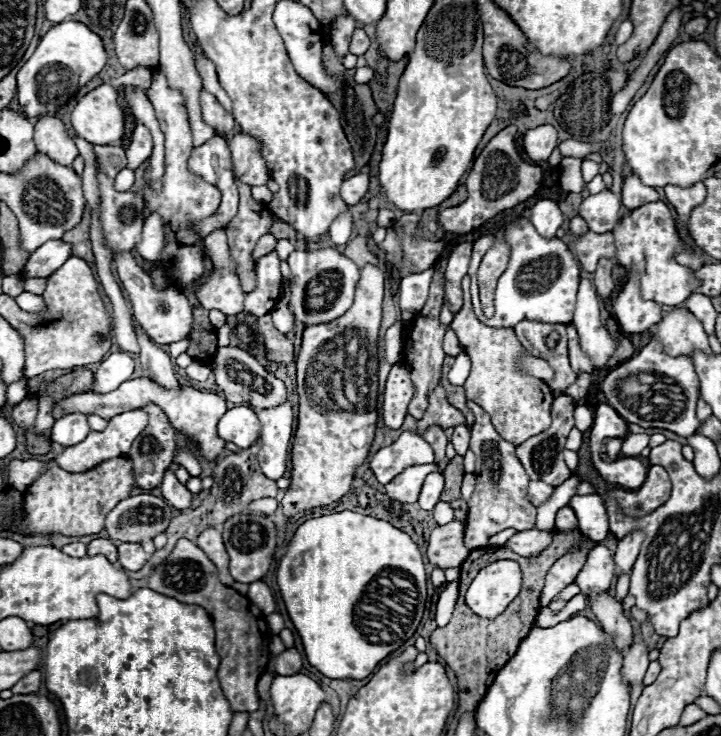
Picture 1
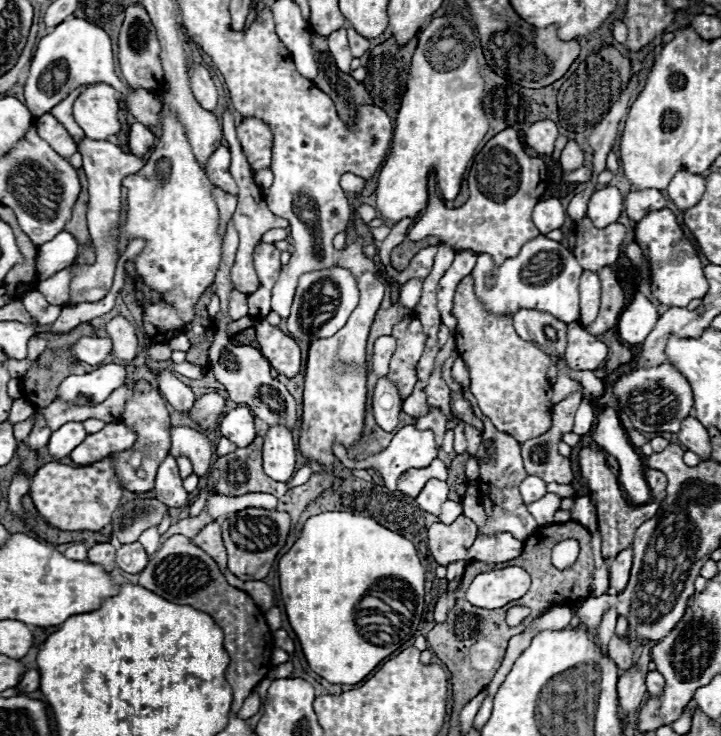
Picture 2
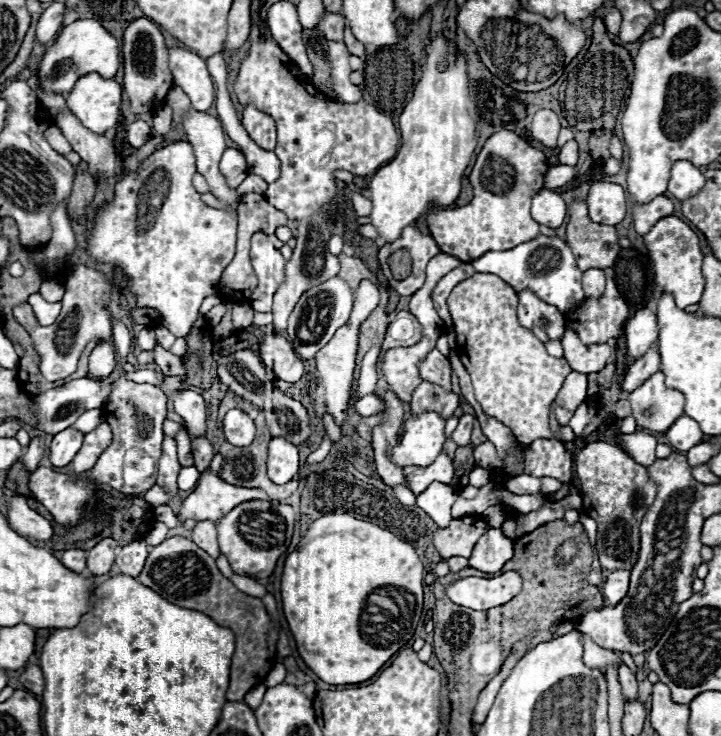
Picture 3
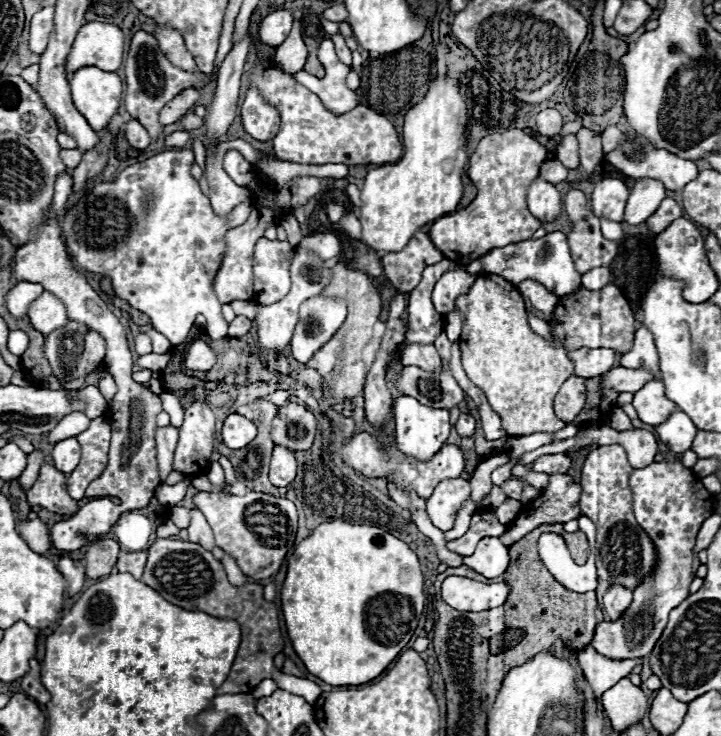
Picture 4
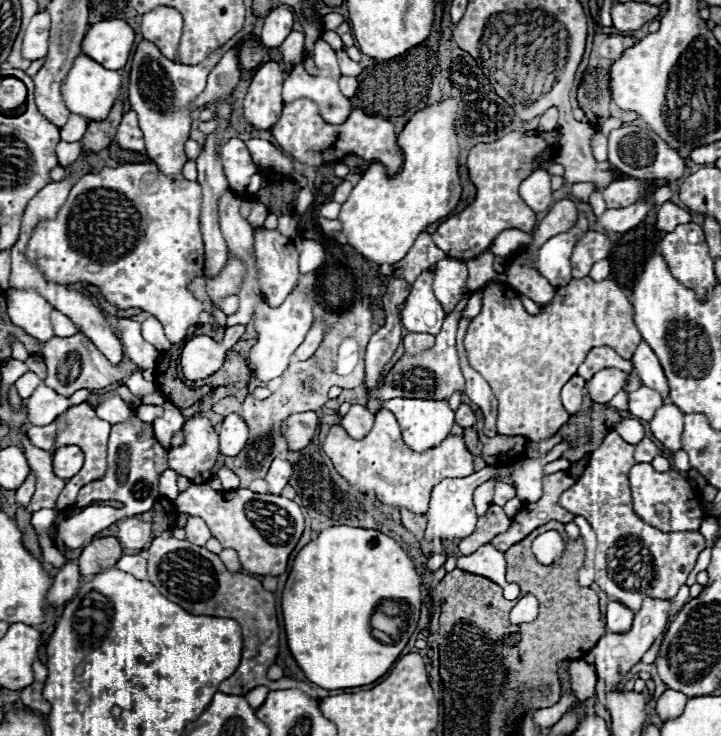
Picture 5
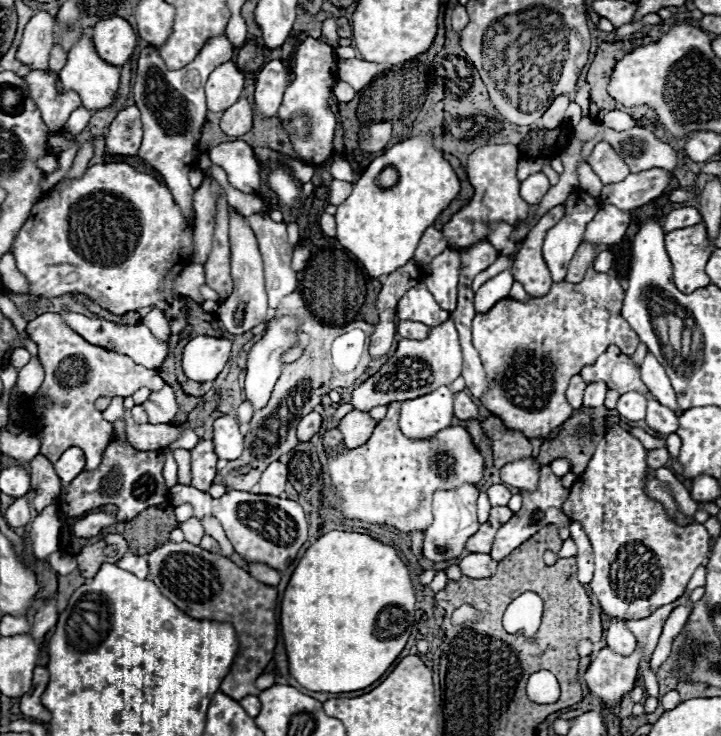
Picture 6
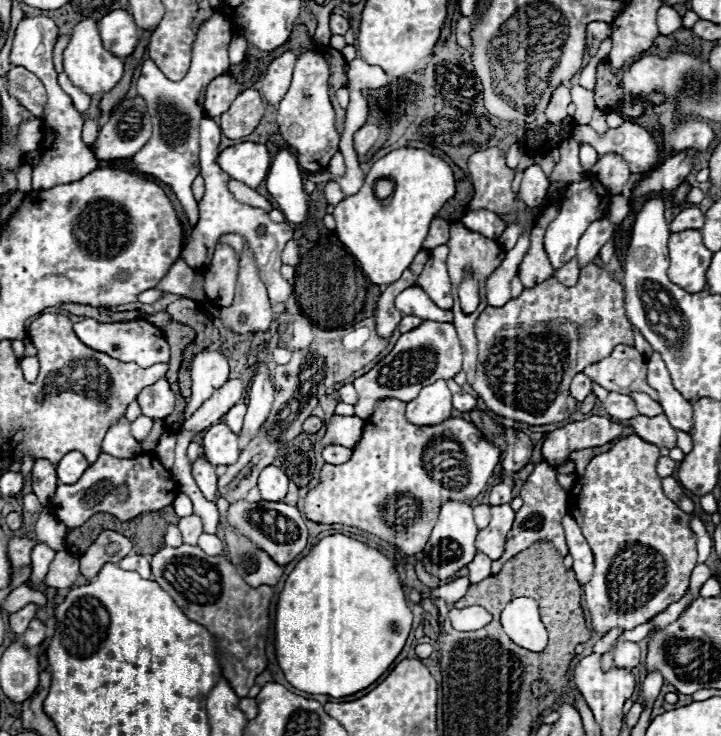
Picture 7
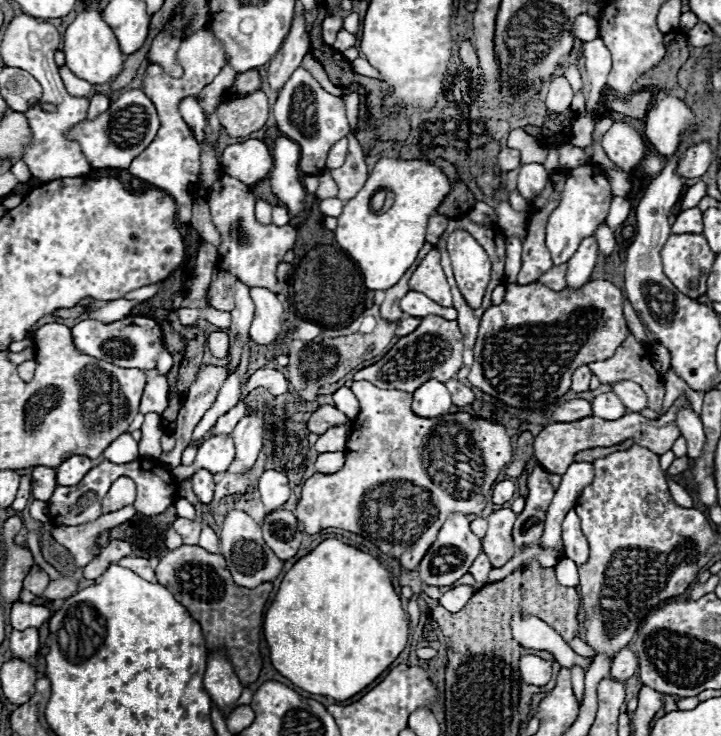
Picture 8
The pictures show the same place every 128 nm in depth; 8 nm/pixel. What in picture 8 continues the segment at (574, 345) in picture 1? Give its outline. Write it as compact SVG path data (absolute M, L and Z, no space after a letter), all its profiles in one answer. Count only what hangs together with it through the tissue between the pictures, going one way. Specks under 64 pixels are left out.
M632 334L626 336L616 354L602 362L588 364L592 374L600 378L602 384L612 384L616 380L632 380L642 386L648 408L654 412L662 410L664 404L664 380L652 366L652 350L640 342Z

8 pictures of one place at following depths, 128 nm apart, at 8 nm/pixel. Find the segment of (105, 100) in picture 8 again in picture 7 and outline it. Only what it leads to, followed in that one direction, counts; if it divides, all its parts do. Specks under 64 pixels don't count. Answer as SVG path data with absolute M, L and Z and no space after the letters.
M90 116L84 120L84 132L82 132L82 140L86 144L90 144L92 140L96 140L98 134L98 116Z

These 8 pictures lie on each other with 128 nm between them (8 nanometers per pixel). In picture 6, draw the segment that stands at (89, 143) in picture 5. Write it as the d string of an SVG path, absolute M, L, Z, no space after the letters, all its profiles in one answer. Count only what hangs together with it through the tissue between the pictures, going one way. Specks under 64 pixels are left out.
M126 62L126 64L122 66L120 90L118 90L114 102L112 102L110 106L106 106L106 108L102 108L102 110L98 110L98 112L92 114L92 118L90 118L90 132L92 132L92 136L104 134L104 130L108 128L108 124L110 124L110 122L116 118L116 114L124 108L124 102L126 102L128 92L130 92L130 68L132 68L130 62Z

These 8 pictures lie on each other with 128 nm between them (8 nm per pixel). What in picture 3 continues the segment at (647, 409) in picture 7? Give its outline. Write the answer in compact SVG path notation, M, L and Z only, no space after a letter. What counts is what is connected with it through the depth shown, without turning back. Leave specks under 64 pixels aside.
M686 414L680 416L664 434L668 438L668 444L672 448L676 448L678 452L688 452L696 444L700 444L702 438L704 438L704 434L700 432L700 426L696 424L696 420L692 420Z

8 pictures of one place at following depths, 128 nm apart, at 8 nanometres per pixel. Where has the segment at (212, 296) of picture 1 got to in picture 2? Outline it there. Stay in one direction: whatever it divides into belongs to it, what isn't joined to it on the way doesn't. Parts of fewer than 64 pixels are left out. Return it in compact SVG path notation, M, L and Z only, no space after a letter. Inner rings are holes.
M214 188L214 190L212 190L212 196L214 196L216 204L218 204L220 220L222 220L222 222L220 222L220 232L224 234L226 222L231 219L236 209L236 196L232 196L232 194L228 194L228 192L220 190L220 188ZM232 290L232 294L230 294L230 316L232 316L232 320L240 320L240 318L248 316L246 298L248 298L248 296L244 296L242 292Z

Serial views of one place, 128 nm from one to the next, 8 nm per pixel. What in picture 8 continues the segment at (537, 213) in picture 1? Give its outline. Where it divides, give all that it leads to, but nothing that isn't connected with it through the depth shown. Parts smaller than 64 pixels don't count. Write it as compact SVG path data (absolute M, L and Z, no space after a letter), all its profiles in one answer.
M530 162L530 164L522 164L520 166L520 174L518 174L518 192L532 200L532 196L538 196L544 186L548 182L548 172L544 170L542 164Z

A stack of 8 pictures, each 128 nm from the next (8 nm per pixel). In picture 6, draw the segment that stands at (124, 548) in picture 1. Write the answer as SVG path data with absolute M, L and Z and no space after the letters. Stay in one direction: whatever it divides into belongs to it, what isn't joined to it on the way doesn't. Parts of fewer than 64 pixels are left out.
M126 554L120 562L118 562L120 568L140 576L140 578L146 578L148 576L148 562L144 556L134 556L134 554Z

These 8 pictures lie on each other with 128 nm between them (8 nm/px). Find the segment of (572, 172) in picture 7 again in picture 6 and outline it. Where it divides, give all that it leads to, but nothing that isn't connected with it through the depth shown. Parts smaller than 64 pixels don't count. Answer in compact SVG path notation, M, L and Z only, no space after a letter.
M578 164L576 172L578 172L580 188L584 188L586 192L592 192L592 196L600 196L602 182L600 182L600 178L592 172L592 168L590 168L588 164Z

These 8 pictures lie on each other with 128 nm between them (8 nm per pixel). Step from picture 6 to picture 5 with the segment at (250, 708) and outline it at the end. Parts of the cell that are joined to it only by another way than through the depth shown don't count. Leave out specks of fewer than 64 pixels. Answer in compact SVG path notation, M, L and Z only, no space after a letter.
M260 686L260 688L250 690L250 692L246 694L246 700L248 700L248 704L250 704L252 708L260 708L260 706L264 704L264 700L266 700L266 694L268 694L268 688Z

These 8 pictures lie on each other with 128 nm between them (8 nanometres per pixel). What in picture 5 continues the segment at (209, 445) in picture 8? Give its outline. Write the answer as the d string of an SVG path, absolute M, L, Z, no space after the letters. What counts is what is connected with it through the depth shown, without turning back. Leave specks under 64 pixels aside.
M228 414L220 426L220 454L238 456L248 440L248 426L238 414Z

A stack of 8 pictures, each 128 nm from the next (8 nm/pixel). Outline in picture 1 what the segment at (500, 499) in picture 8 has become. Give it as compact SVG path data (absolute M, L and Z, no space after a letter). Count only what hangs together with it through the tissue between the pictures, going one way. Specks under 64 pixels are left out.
M530 480L530 484L528 484L528 500L530 500L534 506L546 502L552 492L554 492L554 488L552 488L550 484L540 482L540 480Z

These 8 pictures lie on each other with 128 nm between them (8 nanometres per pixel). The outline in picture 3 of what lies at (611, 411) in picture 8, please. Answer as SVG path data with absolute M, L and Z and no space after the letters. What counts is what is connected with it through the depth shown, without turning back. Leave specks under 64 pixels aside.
M656 372L640 388L628 394L638 426L650 432L666 432L684 414L684 396L664 386L664 374Z

